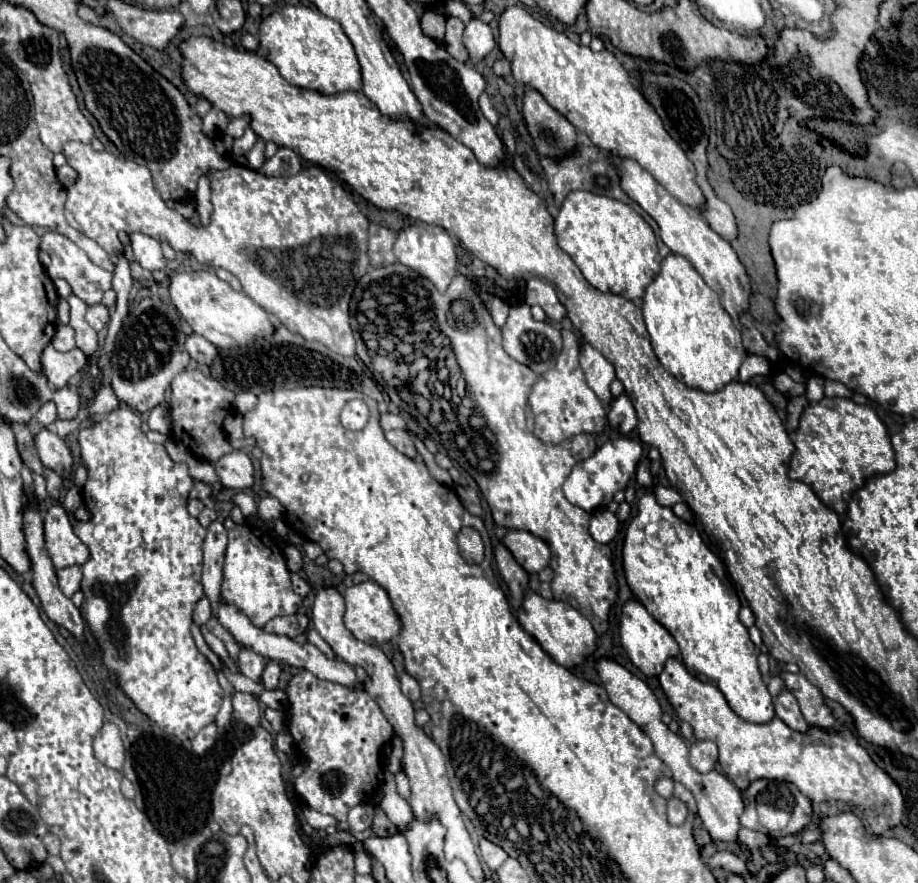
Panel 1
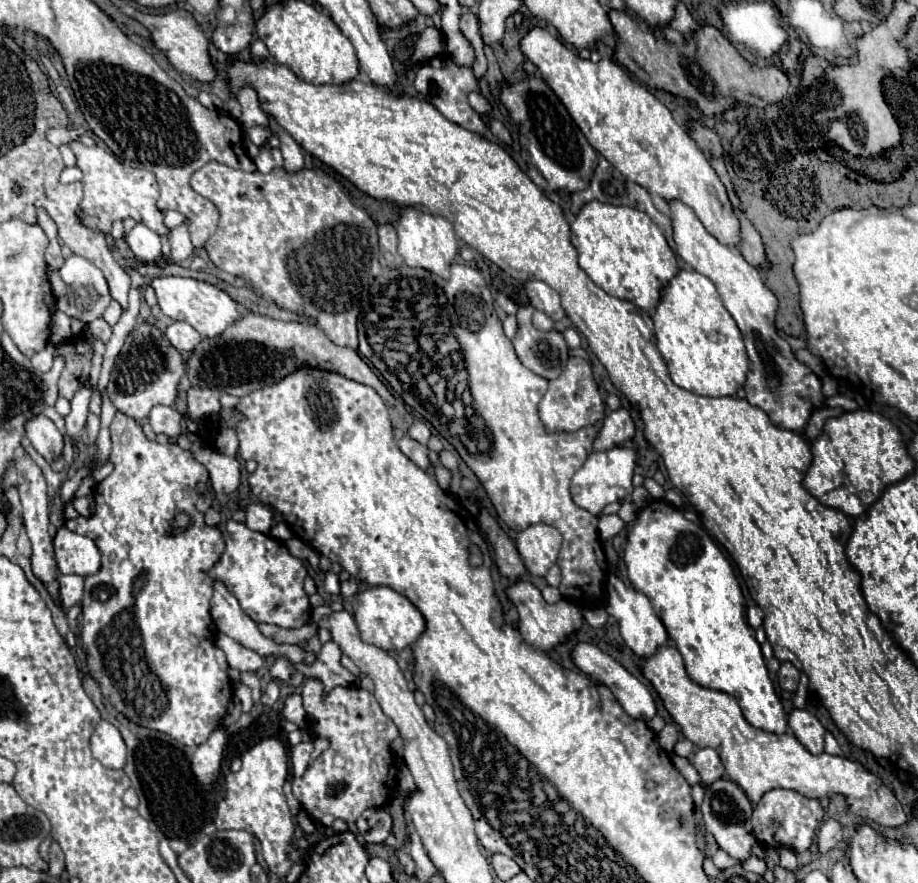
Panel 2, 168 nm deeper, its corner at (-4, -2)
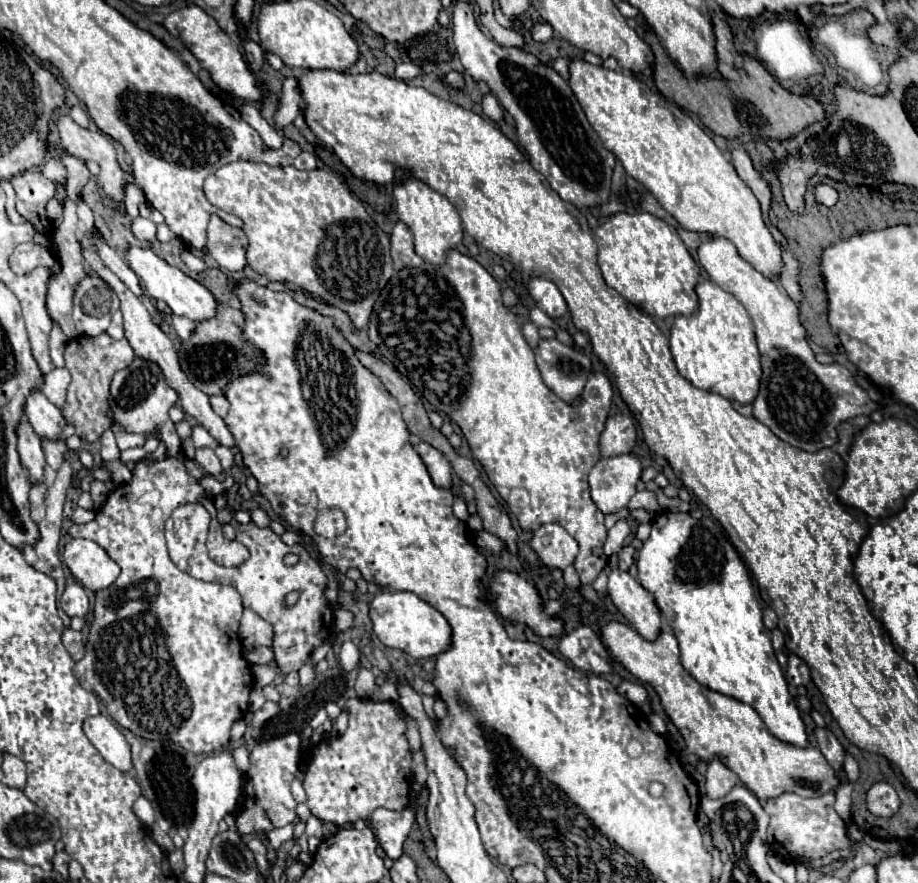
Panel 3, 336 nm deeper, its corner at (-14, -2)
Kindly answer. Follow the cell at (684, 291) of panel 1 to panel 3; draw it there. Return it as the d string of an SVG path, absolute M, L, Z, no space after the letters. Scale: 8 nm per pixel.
M712 281L698 283L696 293L700 297L698 313L690 317L676 317L672 325L670 349L676 367L694 387L718 393L728 401L748 405L756 399L762 379L760 351L756 347L752 319L736 297Z

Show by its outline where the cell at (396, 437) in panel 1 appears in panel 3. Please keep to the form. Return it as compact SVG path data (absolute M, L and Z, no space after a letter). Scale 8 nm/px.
M428 443L416 445L416 451L422 457L434 485L440 489L450 489L452 487L452 467L450 467L448 459Z

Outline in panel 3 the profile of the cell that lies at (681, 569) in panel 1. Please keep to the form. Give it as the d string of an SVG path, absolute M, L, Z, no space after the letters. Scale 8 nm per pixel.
M662 511L652 519L652 533L636 551L638 581L654 597L668 625L680 643L680 663L704 687L748 703L758 711L768 731L794 747L808 747L808 735L796 703L788 693L784 673L776 661L770 629L762 623L762 609L754 597L750 573L724 533L722 525L710 517L692 519L688 513Z

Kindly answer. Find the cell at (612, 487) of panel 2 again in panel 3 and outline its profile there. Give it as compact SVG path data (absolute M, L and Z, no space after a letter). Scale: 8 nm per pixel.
M618 455L600 459L588 477L592 499L602 513L618 513L636 493L642 465L634 455Z

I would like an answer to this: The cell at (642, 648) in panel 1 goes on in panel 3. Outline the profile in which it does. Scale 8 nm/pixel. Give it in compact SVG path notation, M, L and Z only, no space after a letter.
M614 569L608 575L608 595L616 609L640 631L644 639L656 639L660 633L660 611L652 595L626 571Z

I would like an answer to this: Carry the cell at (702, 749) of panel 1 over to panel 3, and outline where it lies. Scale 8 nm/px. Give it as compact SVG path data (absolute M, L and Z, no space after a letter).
M718 759L708 763L708 773L706 773L706 795L710 799L720 799L732 791L732 787L738 783L738 777L722 765Z

